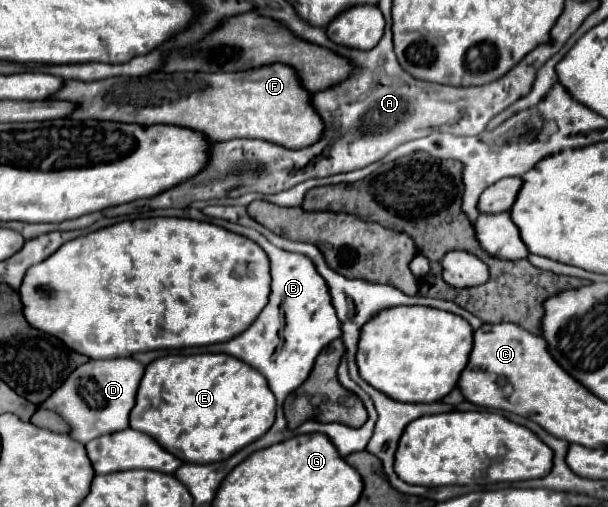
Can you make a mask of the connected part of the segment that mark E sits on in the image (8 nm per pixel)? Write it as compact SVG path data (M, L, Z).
M198 354L198 356L164 356L146 366L146 374L136 394L136 406L130 414L130 428L150 434L162 448L178 456L182 462L210 464L230 458L246 444L264 436L274 424L276 398L268 388L266 378L246 362L228 354Z

